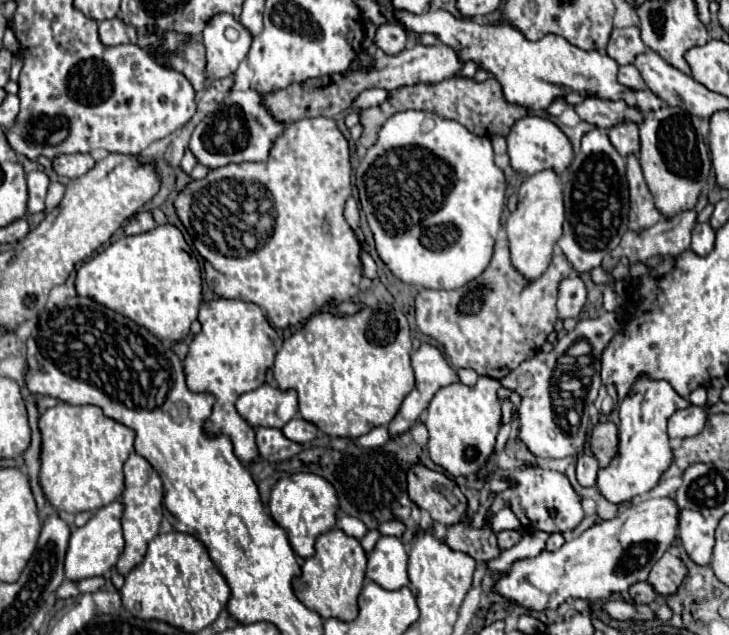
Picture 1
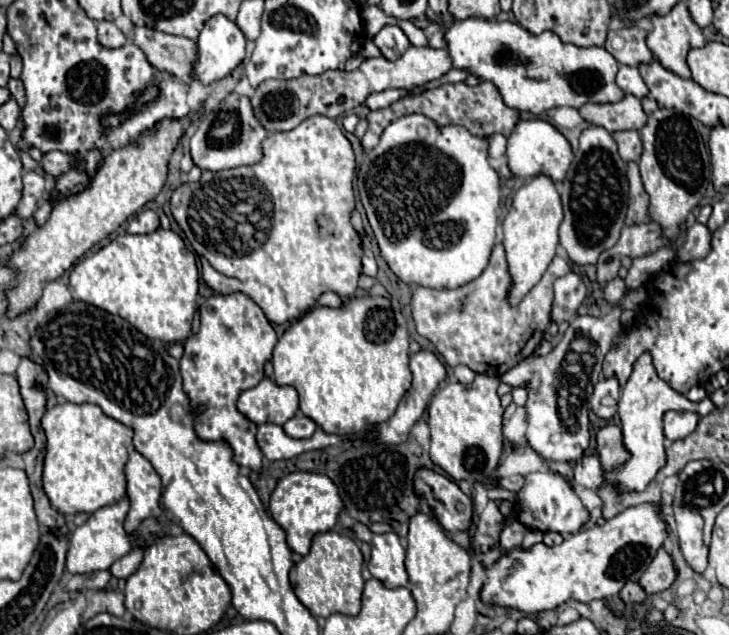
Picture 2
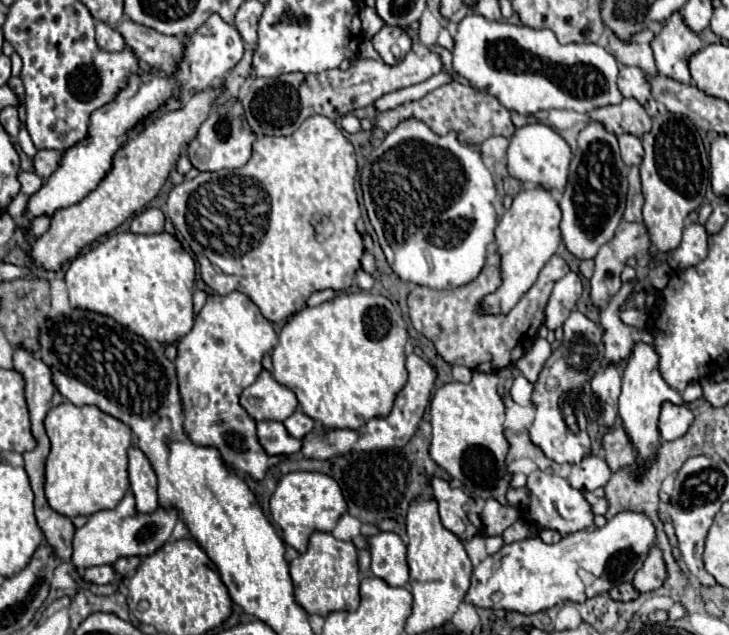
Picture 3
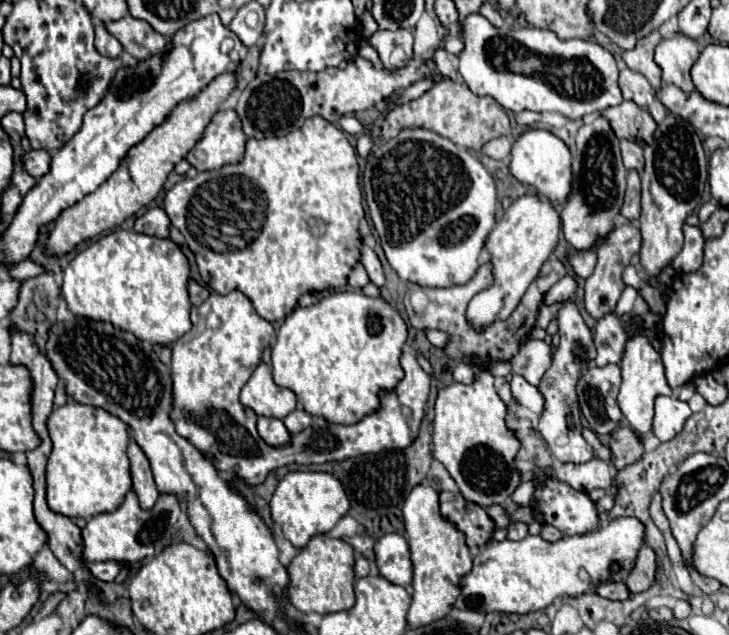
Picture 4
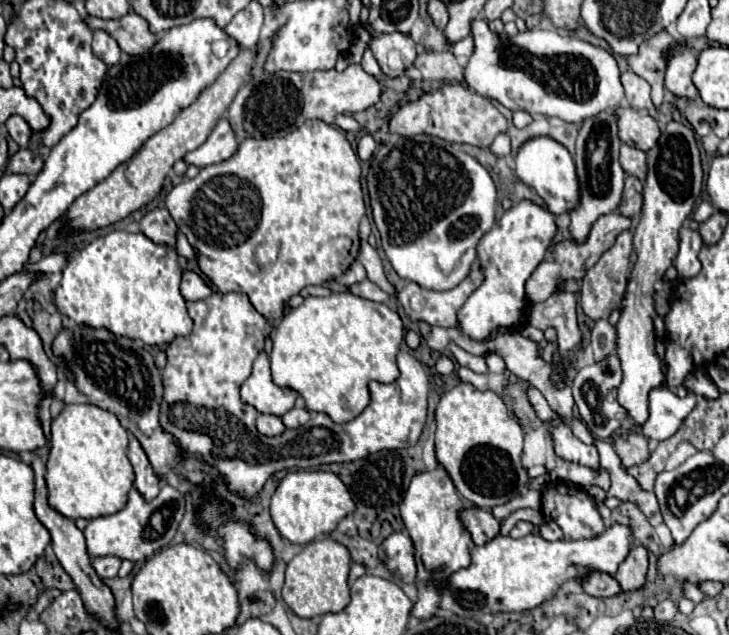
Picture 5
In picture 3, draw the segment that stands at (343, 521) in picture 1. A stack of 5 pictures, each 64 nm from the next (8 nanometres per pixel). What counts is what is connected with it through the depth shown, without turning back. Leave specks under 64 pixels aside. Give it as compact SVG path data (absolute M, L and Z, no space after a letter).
M380 532L376 536L368 536L366 540L372 554L370 572L376 578L382 578L388 586L406 586L406 546L402 544L400 536L394 532Z

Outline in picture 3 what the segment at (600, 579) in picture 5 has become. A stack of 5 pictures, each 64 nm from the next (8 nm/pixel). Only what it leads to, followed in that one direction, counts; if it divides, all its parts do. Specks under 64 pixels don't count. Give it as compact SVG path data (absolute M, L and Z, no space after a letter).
M628 582L628 584L618 584L616 588L612 588L612 592L608 592L614 600L618 600L618 602L632 602L632 600L636 600L638 596L640 596L640 592Z

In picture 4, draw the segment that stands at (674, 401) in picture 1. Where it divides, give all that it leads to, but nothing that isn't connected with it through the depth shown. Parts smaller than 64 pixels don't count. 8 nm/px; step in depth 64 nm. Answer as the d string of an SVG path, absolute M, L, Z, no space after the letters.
M634 336L626 344L626 352L620 362L620 368L622 368L622 386L620 386L620 394L618 394L618 406L624 414L624 418L630 422L632 430L644 440L652 432L654 400L660 394L672 396L672 390L664 378L664 366L662 366L660 354L650 346L650 342L644 336Z

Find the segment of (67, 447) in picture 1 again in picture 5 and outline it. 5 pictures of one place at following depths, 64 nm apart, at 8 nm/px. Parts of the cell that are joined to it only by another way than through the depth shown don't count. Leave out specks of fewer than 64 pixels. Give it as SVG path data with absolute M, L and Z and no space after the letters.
M66 404L52 420L52 448L46 462L48 504L66 518L98 518L118 512L134 484L132 464L126 456L128 432L120 420L94 404Z

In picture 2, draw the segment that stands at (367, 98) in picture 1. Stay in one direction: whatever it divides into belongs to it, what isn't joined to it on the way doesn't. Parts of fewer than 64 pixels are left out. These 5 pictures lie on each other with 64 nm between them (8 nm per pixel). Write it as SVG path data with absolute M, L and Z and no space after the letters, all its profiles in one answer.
M384 90L384 92L374 92L366 98L364 106L368 106L370 110L378 110L378 108L386 108L388 104L392 104L392 100L400 100L400 96L404 96L404 92L410 90Z

